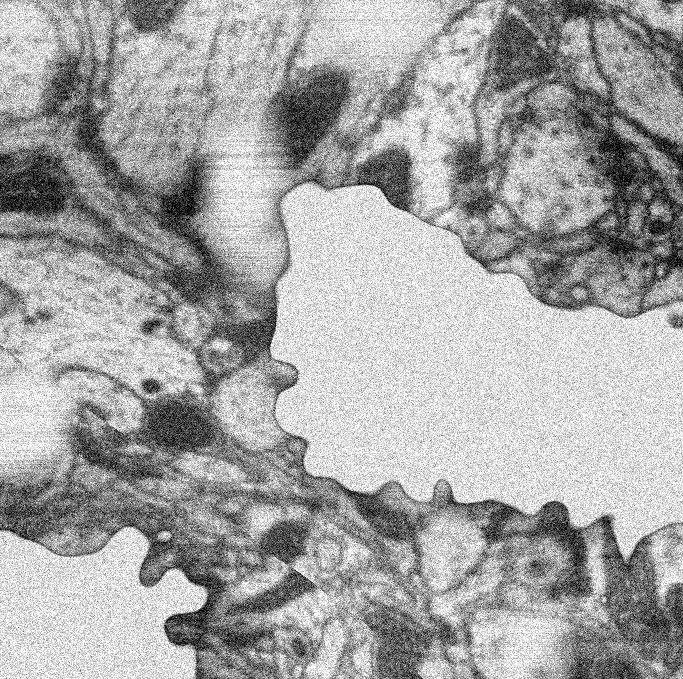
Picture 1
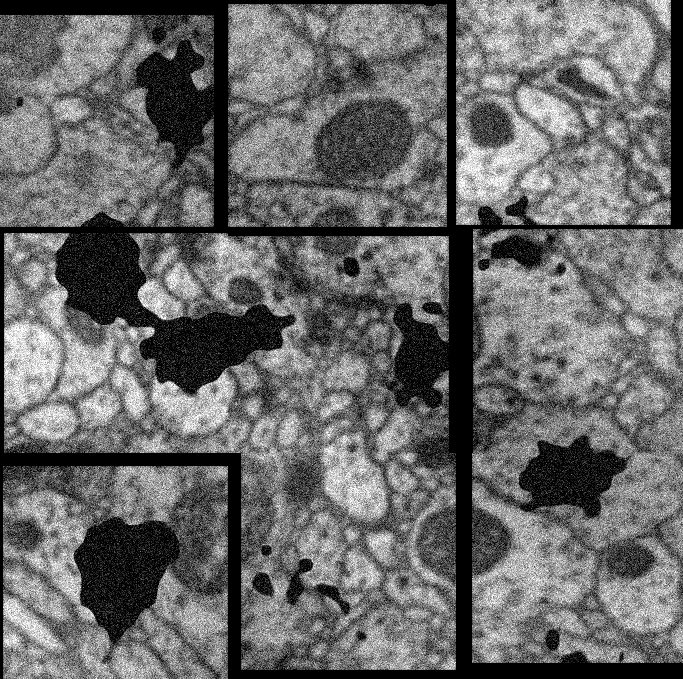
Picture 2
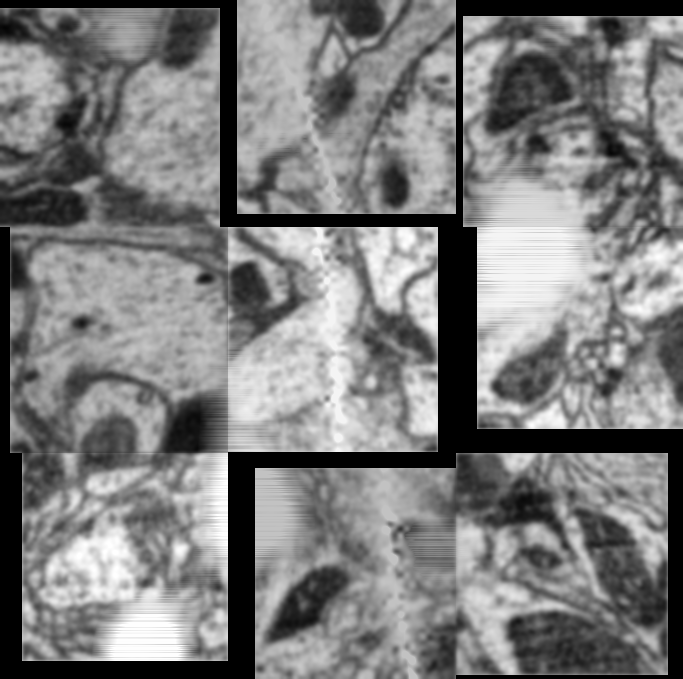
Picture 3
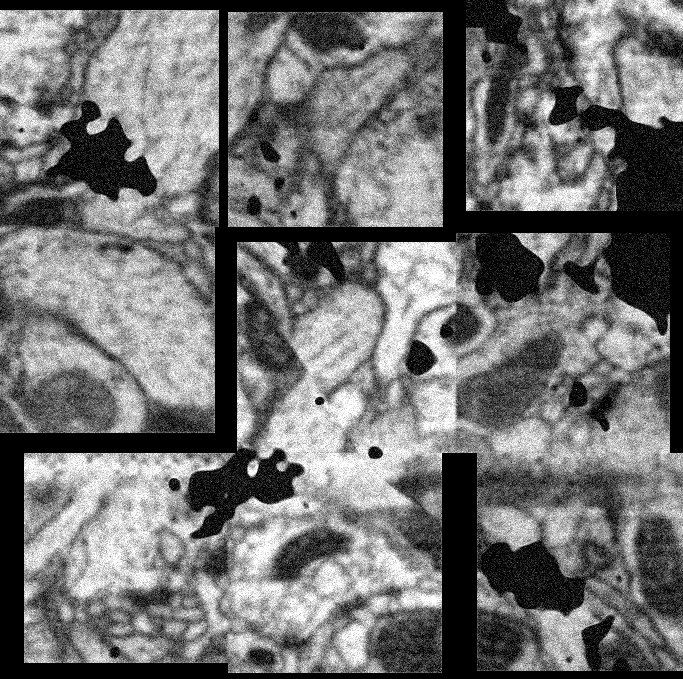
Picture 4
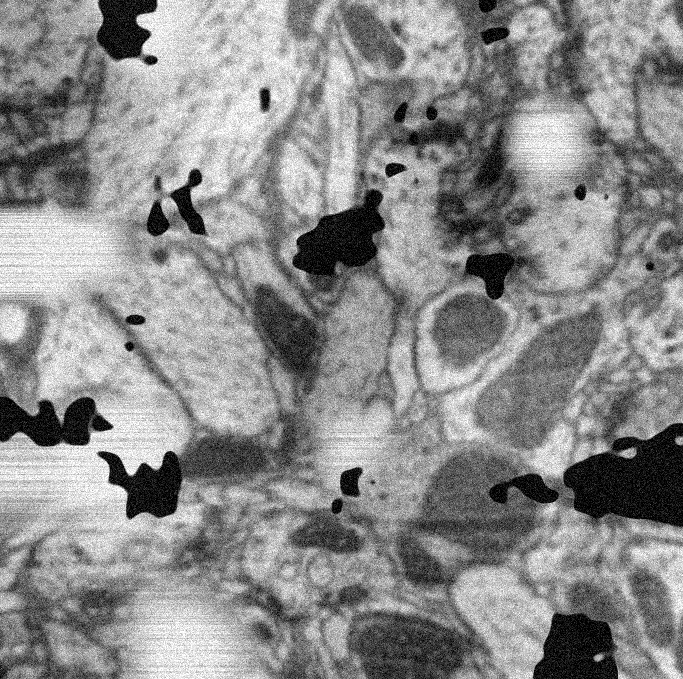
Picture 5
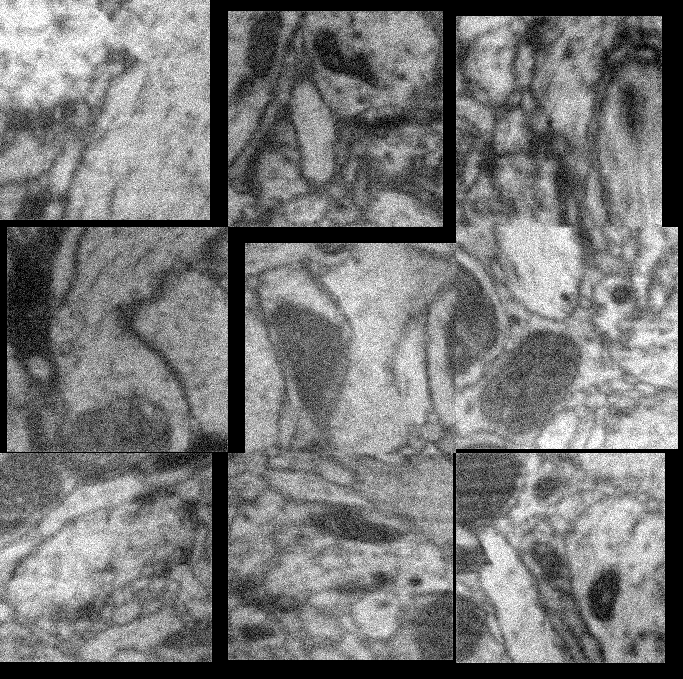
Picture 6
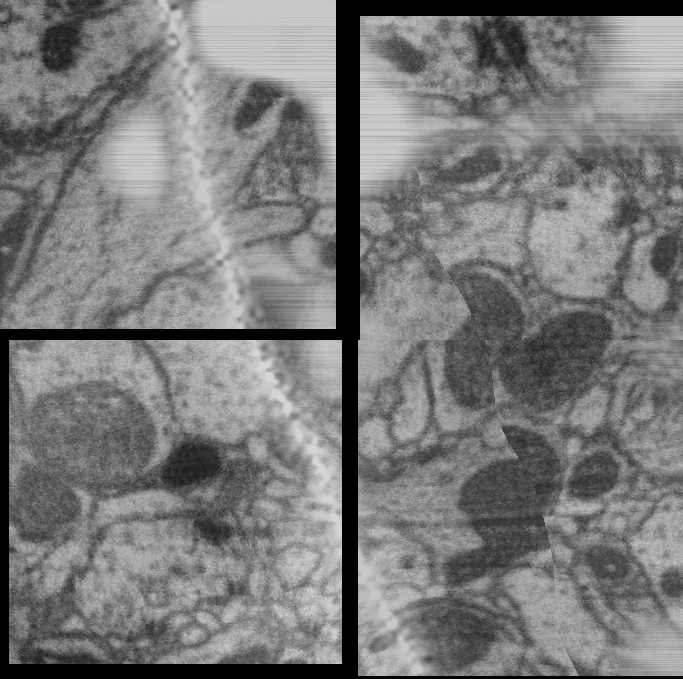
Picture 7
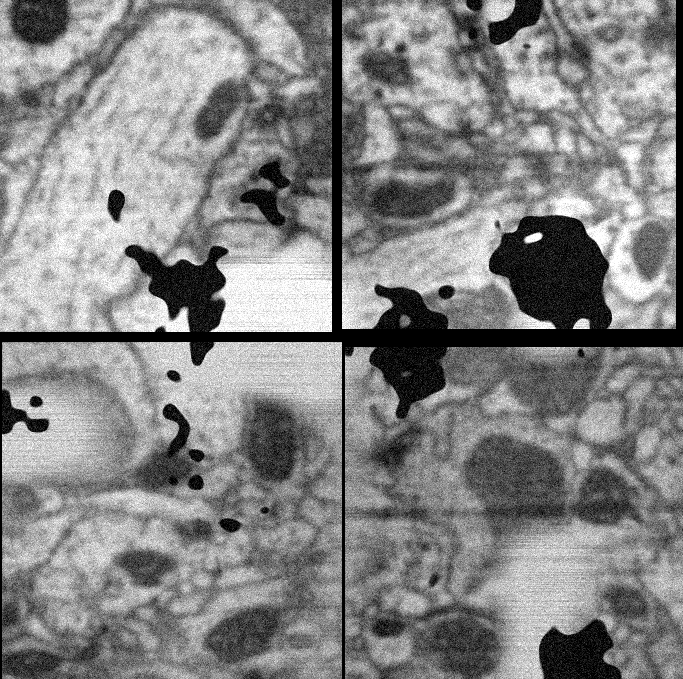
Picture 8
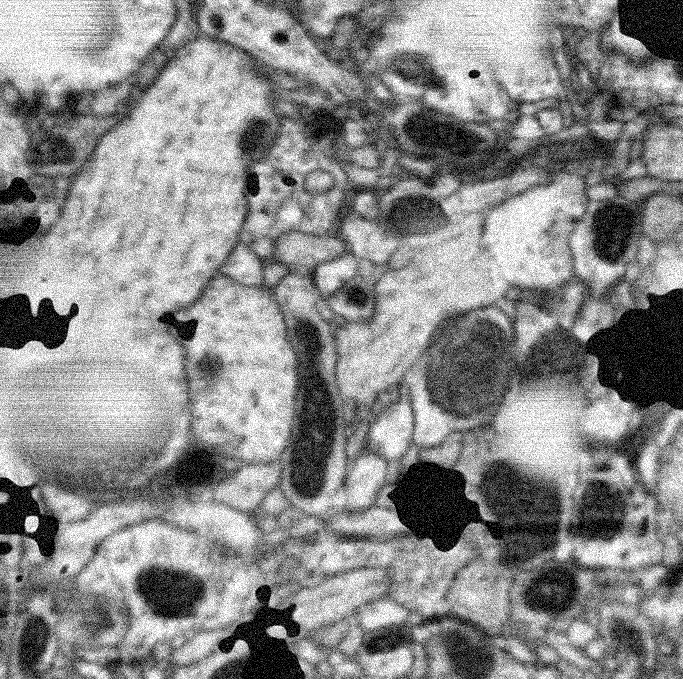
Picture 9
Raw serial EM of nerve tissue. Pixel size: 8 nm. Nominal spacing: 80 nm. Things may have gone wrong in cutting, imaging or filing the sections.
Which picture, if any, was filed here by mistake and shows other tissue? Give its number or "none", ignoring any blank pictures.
2

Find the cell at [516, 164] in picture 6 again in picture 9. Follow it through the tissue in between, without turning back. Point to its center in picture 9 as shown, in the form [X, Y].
[525, 235]

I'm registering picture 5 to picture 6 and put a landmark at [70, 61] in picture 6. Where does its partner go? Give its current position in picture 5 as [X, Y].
[58, 53]

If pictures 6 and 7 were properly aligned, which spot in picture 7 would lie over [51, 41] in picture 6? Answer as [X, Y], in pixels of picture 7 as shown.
[46, 68]

